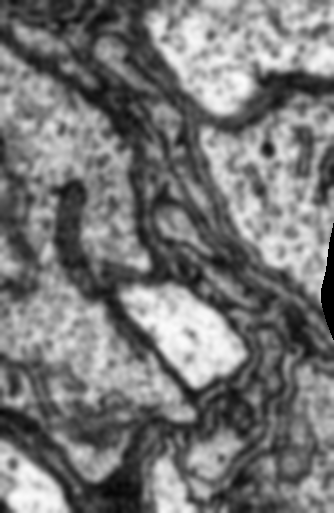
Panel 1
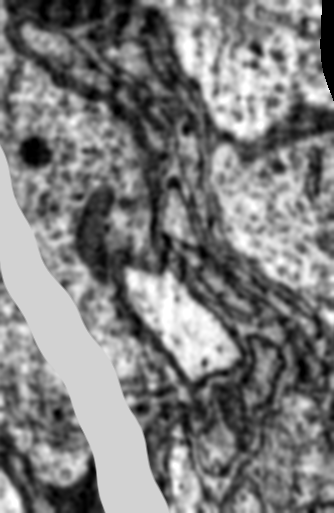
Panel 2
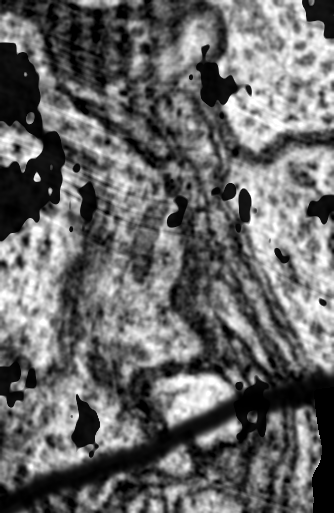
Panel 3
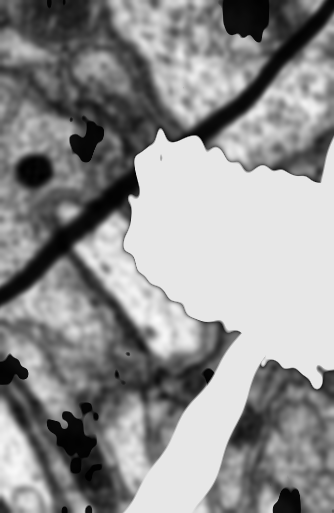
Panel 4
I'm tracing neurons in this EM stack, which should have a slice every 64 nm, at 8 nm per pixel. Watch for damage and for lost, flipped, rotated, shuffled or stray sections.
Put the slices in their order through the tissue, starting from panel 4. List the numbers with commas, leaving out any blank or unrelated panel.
4, 2, 1, 3

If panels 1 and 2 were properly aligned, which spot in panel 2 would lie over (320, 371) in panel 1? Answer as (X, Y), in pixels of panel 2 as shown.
(314, 401)

